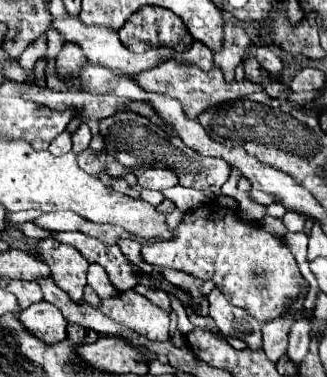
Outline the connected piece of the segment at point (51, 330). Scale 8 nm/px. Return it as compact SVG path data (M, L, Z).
M36 302L32 306L28 306L26 310L22 310L18 314L18 318L22 322L26 322L26 328L30 332L34 332L34 336L38 336L40 340L44 340L46 344L54 344L66 338L66 318L62 316L62 312L58 312L58 308L54 308L54 304L48 302Z

